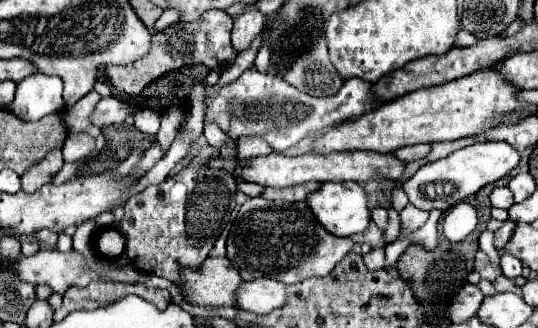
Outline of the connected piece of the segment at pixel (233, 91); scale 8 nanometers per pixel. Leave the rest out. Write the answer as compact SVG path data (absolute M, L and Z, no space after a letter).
M244 71L234 83L220 89L214 97L206 95L206 119L214 121L220 129L234 137L260 135L274 151L282 153L302 141L308 135L334 127L346 119L360 117L382 105L374 93L374 83L350 77L344 81L340 91L330 97L310 97L296 87L288 85L280 75L262 75L260 71Z

